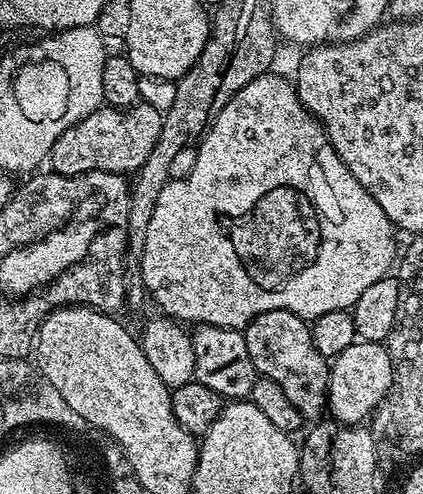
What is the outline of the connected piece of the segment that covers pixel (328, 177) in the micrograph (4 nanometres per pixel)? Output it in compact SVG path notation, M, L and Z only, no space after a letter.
M270 71L251 79L243 91L235 94L219 111L213 120L213 126L205 132L196 146L195 167L183 179L170 179L155 203L155 212L151 215L151 224L147 227L147 243L143 243L141 256L141 278L145 284L146 294L158 305L160 312L175 321L190 323L194 326L214 325L220 329L244 330L259 315L267 311L291 311L296 317L312 319L327 315L327 311L336 309L352 310L353 305L379 279L390 276L389 269L399 257L397 241L393 238L395 226L389 217L375 203L375 199L361 186L359 179L351 175L347 163L335 151L325 134L325 127L306 109L299 99L297 86L292 80L280 77L277 71Z

